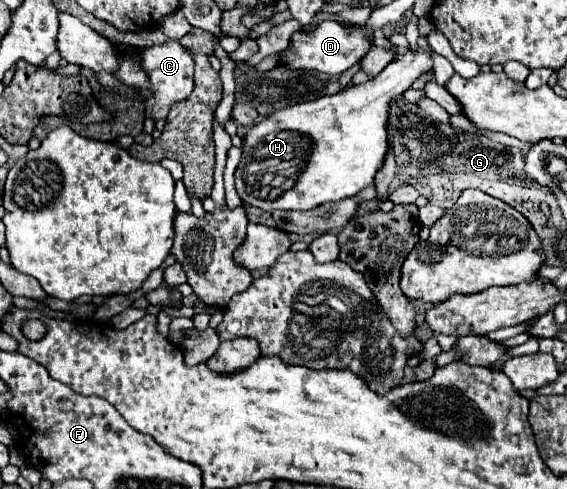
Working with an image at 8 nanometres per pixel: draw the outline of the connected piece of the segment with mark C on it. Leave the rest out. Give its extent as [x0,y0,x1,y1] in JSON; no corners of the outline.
[137,39,193,119]

